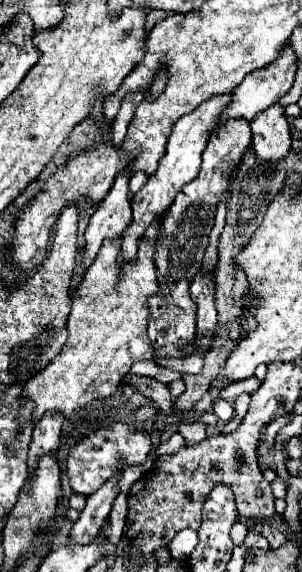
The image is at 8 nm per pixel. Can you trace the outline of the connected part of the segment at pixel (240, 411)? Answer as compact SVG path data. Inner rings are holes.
M241 393L237 399L235 399L235 415L237 417L245 417L247 409L249 409L249 401L251 401L251 395L249 393Z

